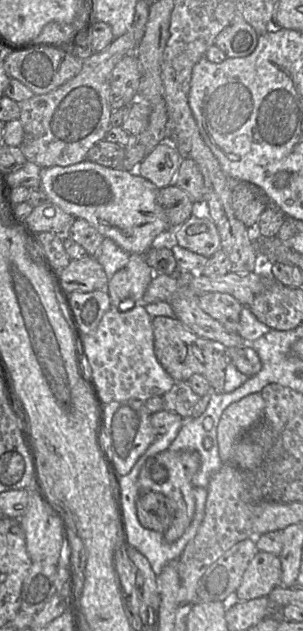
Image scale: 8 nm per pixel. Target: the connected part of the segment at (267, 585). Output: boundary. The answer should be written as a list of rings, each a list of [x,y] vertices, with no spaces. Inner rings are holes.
[[[258,551],[249,562],[233,599],[245,601],[268,596],[271,590],[281,585],[281,574],[279,555]]]

